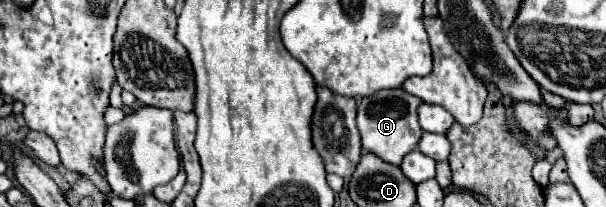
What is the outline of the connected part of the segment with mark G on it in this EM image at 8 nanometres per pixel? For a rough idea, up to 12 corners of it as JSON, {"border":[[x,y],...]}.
{"border":[[403,87],[363,97],[363,149],[391,165],[417,147],[421,99]]}

